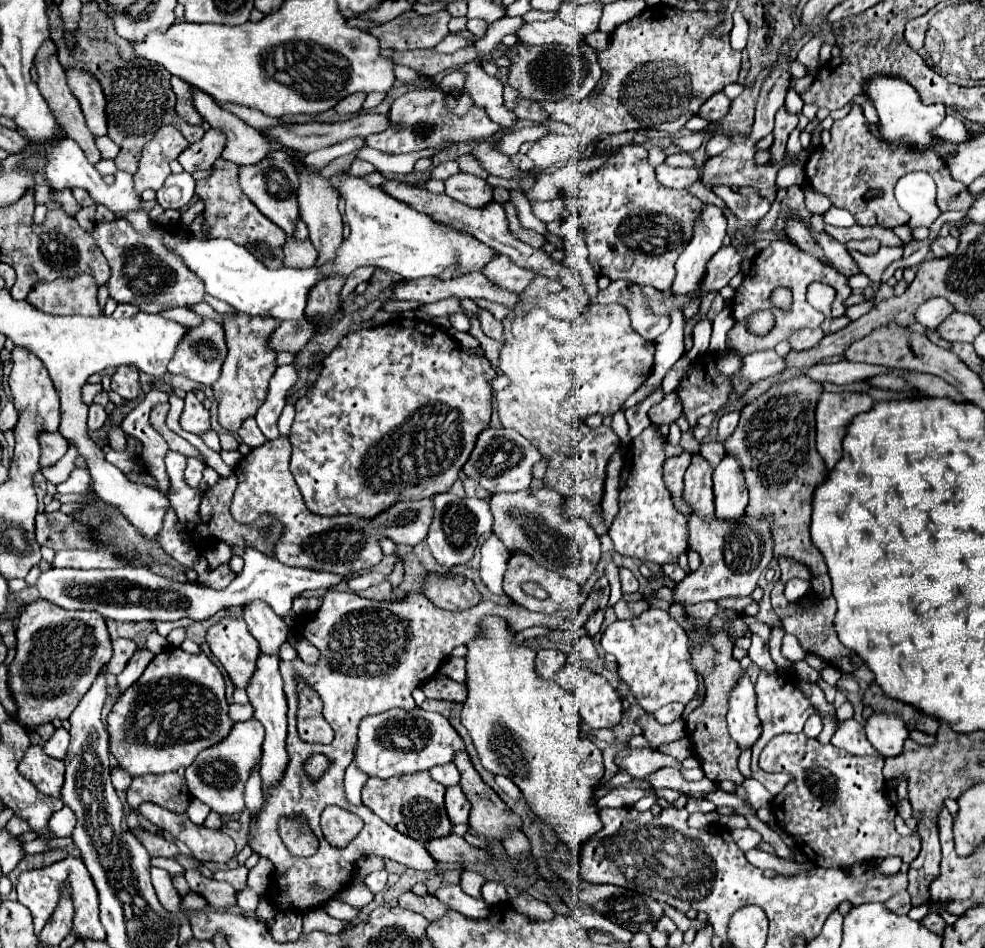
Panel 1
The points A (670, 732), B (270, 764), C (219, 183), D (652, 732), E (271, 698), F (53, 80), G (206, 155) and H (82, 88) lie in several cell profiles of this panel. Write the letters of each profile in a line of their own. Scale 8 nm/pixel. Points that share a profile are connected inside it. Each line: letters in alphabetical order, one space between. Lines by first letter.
A D
B E
C
F
G
H

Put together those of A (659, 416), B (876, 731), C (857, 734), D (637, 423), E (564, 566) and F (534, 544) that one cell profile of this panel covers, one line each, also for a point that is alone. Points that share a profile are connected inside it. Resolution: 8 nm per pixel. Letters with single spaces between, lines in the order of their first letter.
A
B
C
D
E F

